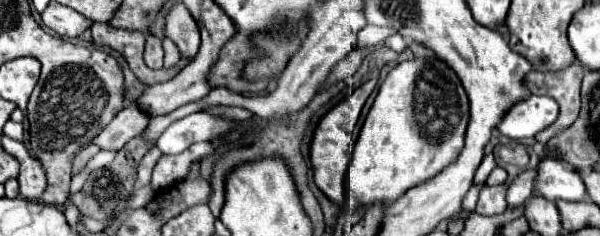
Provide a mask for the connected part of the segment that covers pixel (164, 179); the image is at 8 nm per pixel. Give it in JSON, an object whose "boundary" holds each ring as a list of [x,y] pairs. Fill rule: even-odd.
{"boundary":[[[200,142],[176,156],[162,156],[152,174],[152,188],[158,192],[162,188],[178,184],[182,178],[188,176],[194,162],[204,160],[210,154],[214,154],[214,148],[208,142]]]}

